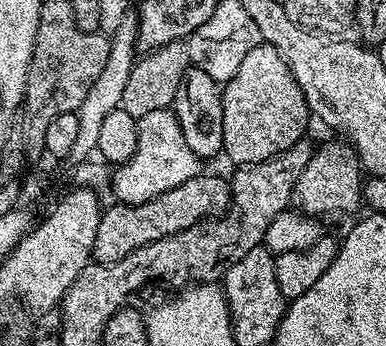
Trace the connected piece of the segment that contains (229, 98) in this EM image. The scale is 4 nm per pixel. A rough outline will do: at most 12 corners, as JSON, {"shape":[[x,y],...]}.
{"shape":[[260,42],[225,81],[222,152],[262,164],[306,133],[286,60]]}

